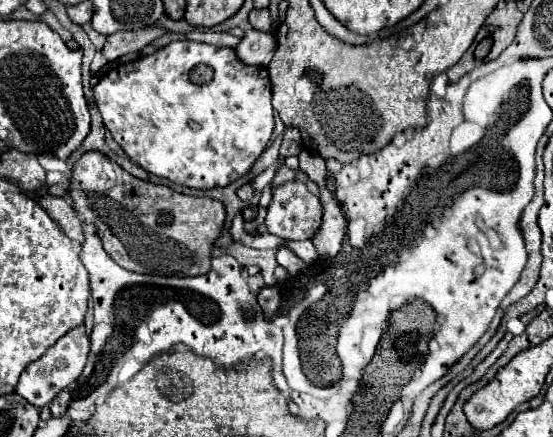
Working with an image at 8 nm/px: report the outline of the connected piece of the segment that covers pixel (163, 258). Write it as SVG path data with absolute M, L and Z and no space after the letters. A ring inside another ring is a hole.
M97 151L77 161L71 197L79 215L95 225L105 251L123 269L167 277L203 275L211 269L211 251L225 225L221 201L181 195L167 185L141 181Z

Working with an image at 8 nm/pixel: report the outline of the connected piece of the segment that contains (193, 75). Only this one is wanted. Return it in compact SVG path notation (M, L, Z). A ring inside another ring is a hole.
M173 41L167 47L155 51L153 55L145 55L145 57L139 57L139 59L135 59L131 63L117 65L117 67L107 71L99 79L93 93L95 93L95 103L97 103L97 109L101 111L105 127L111 131L113 139L121 145L121 149L131 157L131 161L135 161L145 171L149 171L149 173L153 173L157 177L169 179L169 181L179 183L179 185L195 187L195 189L225 187L225 185L233 183L235 179L239 179L241 175L245 175L251 169L251 165L257 161L257 157L263 153L263 149L267 147L267 143L271 139L271 133L273 133L273 127L275 127L269 73L263 67L245 67L243 63L239 63L233 49L229 49L229 47L219 49L219 47L213 47L213 45L207 45L207 43L197 43L197 41ZM191 123L195 123L197 129L193 129Z

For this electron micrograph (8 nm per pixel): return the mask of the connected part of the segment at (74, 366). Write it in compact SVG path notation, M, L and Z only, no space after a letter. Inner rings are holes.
M81 323L79 327L71 329L71 333L63 335L37 361L33 361L31 365L25 367L25 371L21 373L21 379L19 379L15 391L23 399L27 399L31 405L35 405L37 409L41 409L47 403L51 403L65 387L69 387L71 383L75 383L81 377L83 367L87 363L87 355L89 355L89 335L85 331L85 323Z

